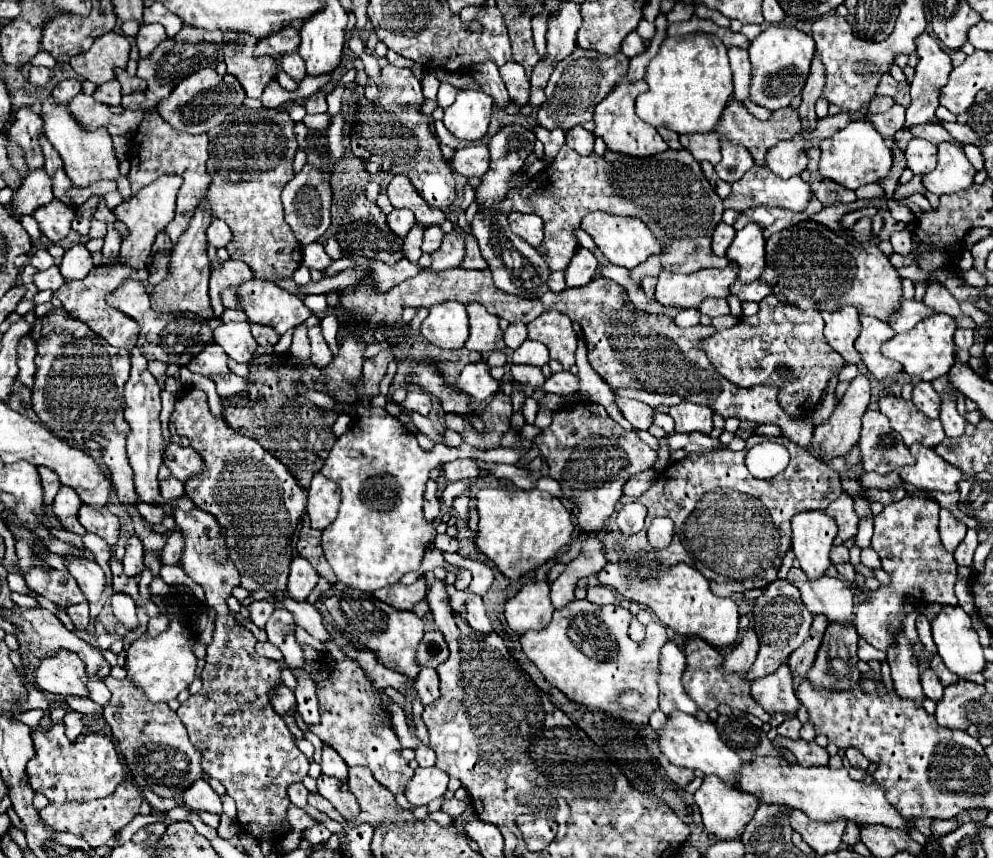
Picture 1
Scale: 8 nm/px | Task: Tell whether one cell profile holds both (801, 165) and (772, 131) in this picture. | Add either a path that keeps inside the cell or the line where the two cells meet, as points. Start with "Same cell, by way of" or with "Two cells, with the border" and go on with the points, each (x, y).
Two cells, with the border (765, 166), (767, 153), (773, 147), (775, 147), (777, 143), (794, 139), (798, 134), (800, 134)

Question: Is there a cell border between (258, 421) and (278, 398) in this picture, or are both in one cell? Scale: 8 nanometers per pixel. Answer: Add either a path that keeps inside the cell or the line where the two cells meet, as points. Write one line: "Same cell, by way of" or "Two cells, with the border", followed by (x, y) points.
Same cell, by way of (263, 423)

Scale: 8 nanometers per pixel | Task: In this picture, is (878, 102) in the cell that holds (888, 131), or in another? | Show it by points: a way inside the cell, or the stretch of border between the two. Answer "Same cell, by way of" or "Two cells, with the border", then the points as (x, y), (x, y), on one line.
Two cells, with the border (869, 114), (885, 113), (885, 111), (891, 109), (891, 107), (893, 107), (893, 105), (895, 104)

